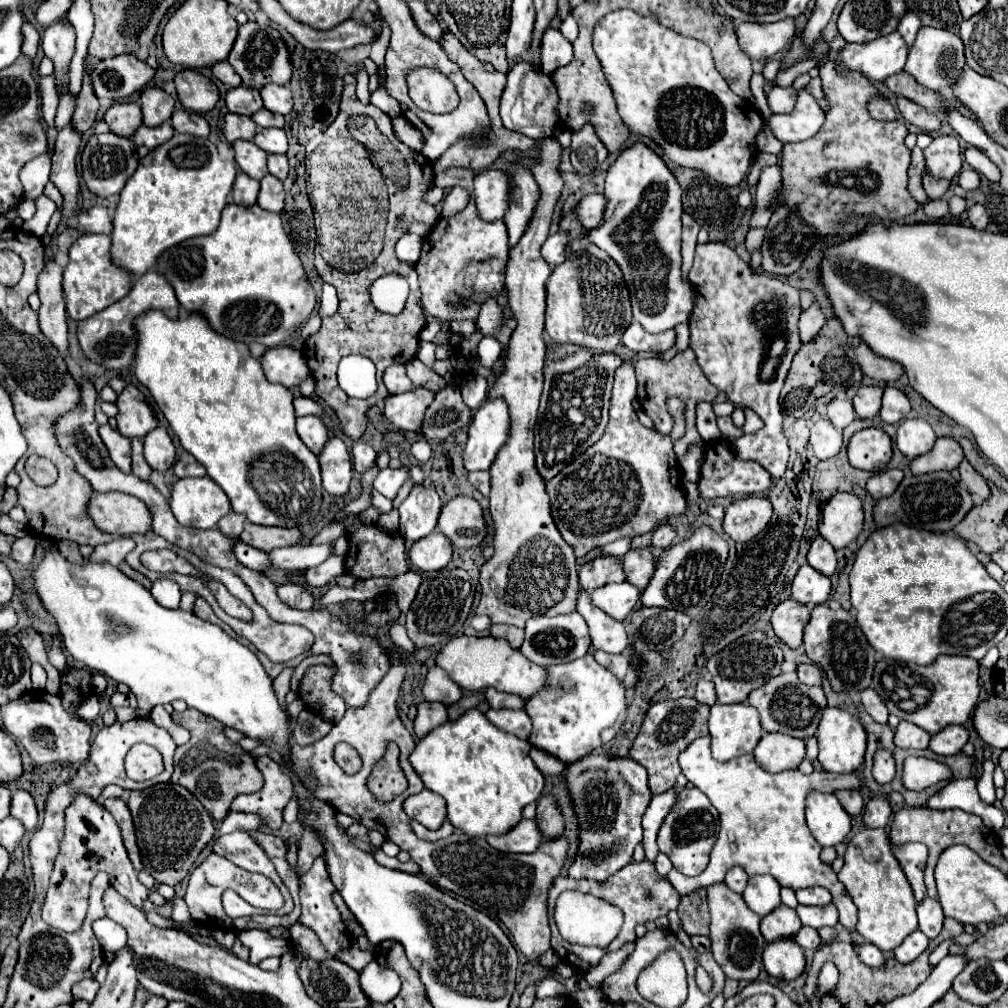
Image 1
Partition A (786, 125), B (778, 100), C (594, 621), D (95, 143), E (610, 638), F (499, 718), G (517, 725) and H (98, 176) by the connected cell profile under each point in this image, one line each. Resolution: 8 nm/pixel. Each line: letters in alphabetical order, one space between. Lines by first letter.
A
B
C E
D H
F G

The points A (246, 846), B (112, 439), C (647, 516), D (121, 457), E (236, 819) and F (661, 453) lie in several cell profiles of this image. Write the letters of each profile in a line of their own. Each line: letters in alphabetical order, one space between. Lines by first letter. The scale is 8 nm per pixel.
A
B D
C F
E

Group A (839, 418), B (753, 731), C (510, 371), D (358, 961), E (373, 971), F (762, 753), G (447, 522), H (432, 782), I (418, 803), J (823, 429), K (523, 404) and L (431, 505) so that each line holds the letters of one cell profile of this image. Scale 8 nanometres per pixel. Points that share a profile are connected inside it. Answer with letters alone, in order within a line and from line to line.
A
B
C K
D
E
F
G
H
I
J
L

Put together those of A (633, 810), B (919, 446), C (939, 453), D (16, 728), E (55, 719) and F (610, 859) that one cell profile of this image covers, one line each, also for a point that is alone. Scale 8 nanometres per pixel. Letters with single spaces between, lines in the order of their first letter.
A F
B
C
D E

